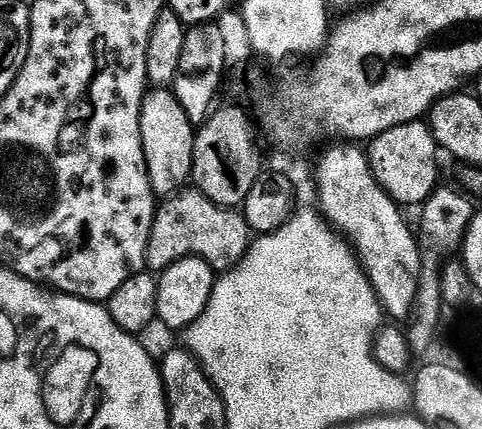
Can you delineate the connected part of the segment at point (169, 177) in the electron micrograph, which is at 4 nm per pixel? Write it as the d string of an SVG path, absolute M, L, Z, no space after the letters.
M150 90L141 106L141 140L151 189L158 200L165 201L178 194L190 182L194 138L195 125L183 113L183 105L179 105L172 90Z

